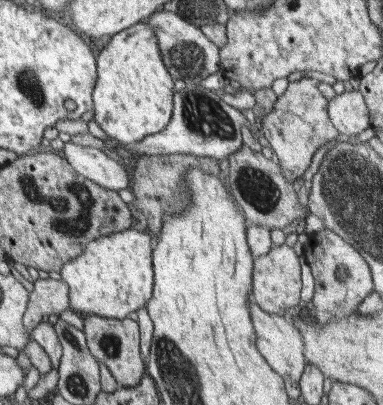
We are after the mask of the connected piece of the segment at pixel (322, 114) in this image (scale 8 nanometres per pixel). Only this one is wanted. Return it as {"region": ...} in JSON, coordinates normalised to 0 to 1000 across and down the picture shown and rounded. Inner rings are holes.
{"region":[[[812,190],[755,202],[747,225],[723,240],[713,269],[687,286],[681,323],[700,343],[744,437],[762,452],[781,454],[783,437],[804,420],[830,365],[883,341],[885,321],[867,306],[856,281],[859,249],[830,217],[836,205]]]}

